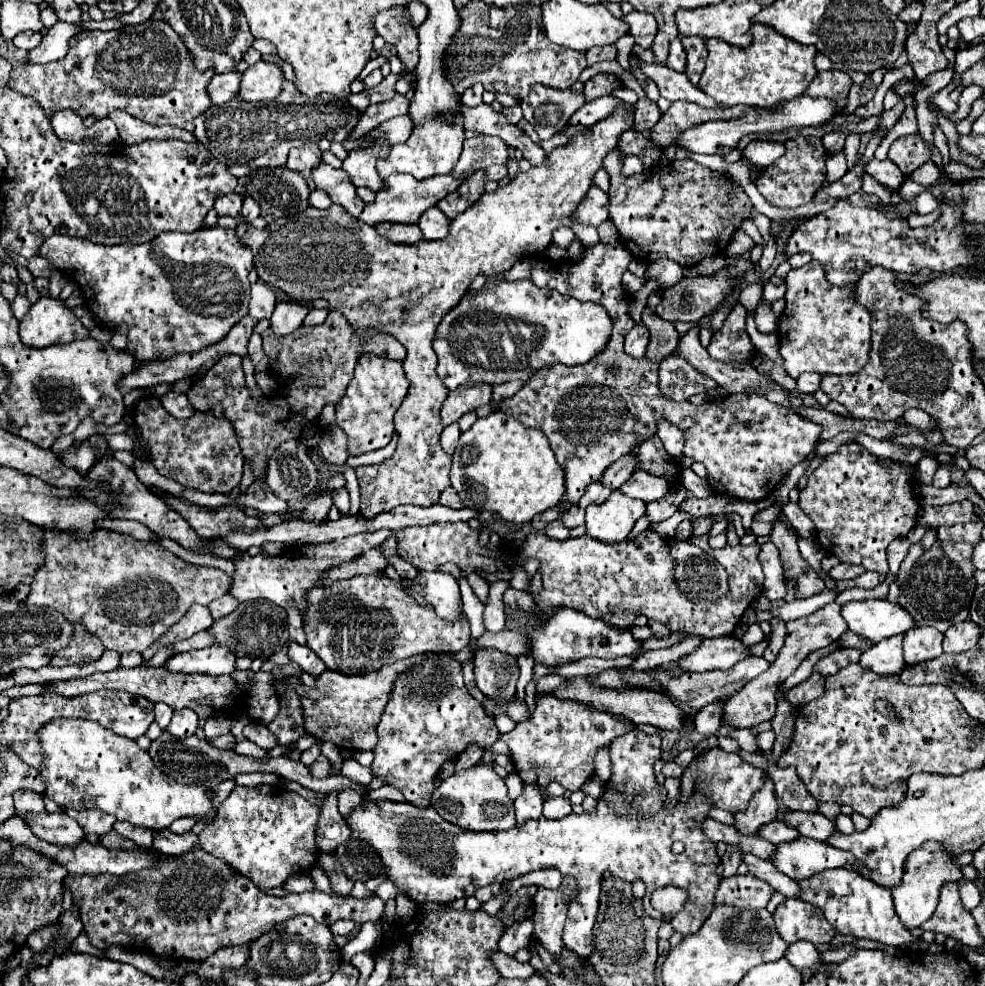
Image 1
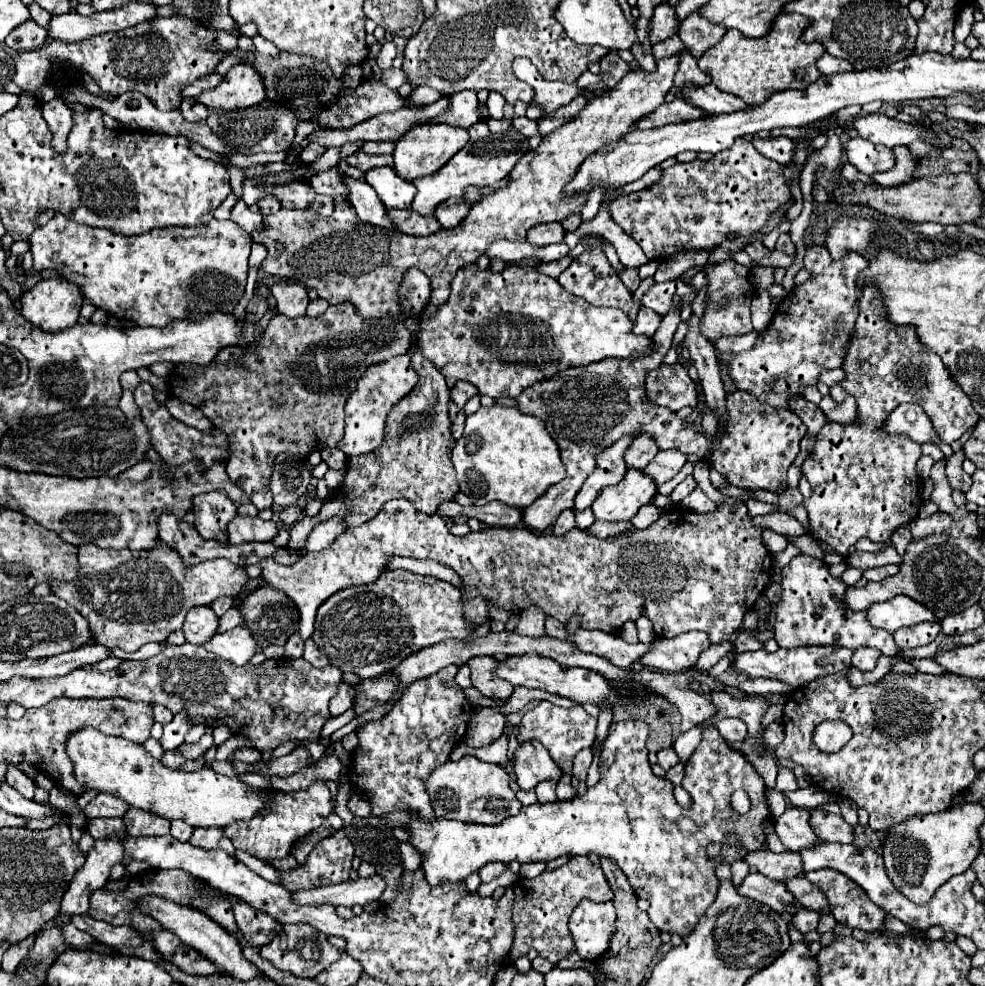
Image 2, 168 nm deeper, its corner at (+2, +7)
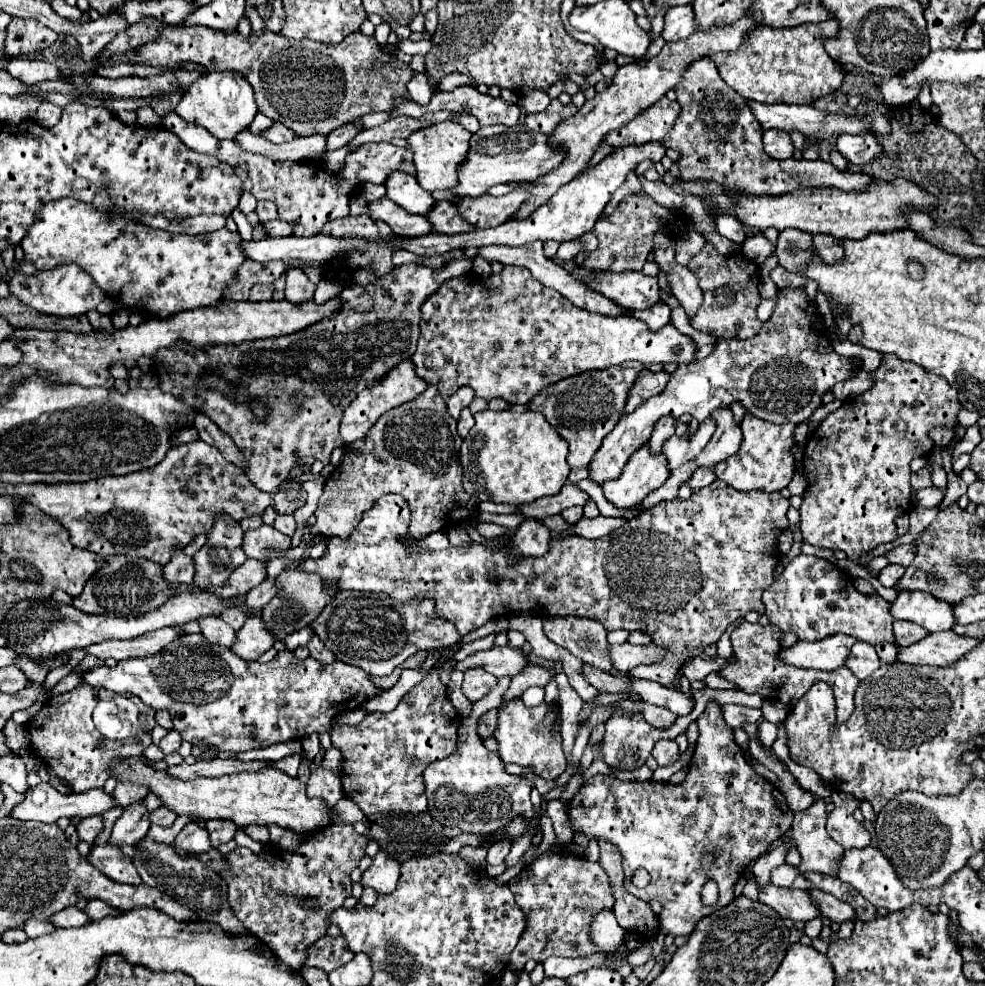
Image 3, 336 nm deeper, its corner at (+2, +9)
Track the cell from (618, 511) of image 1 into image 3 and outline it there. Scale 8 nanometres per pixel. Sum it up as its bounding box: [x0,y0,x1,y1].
[603,445,669,509]

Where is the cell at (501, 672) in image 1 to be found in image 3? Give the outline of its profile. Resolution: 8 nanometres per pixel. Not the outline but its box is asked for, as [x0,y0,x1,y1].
[461,667,497,701]

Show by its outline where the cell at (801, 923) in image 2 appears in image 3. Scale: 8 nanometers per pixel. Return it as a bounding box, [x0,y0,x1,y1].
[759,883,819,921]

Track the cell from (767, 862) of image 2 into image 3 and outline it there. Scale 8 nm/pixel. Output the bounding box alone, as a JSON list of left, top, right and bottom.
[771,863,811,889]

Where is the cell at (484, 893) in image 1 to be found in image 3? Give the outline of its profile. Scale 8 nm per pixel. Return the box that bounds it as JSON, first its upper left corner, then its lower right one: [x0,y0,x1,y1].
[487,843,511,865]

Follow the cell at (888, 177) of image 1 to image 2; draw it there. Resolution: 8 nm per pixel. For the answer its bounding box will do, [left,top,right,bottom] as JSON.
[845,137,895,175]

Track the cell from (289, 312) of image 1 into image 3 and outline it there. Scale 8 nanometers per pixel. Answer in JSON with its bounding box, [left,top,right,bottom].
[285,267,315,305]

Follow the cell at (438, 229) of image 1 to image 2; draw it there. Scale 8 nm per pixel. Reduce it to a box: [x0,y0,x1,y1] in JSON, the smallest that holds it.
[435,199,471,229]

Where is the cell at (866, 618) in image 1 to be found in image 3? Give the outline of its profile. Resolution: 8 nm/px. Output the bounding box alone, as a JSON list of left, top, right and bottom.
[889,591,955,633]

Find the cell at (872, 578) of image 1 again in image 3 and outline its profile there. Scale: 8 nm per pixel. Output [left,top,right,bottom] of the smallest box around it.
[877,565,905,587]

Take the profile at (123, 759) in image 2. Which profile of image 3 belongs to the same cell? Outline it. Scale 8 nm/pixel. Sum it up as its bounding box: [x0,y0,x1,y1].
[111,757,329,831]

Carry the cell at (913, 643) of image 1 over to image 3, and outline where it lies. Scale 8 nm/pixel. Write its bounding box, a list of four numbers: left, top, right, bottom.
[893,621,927,647]

